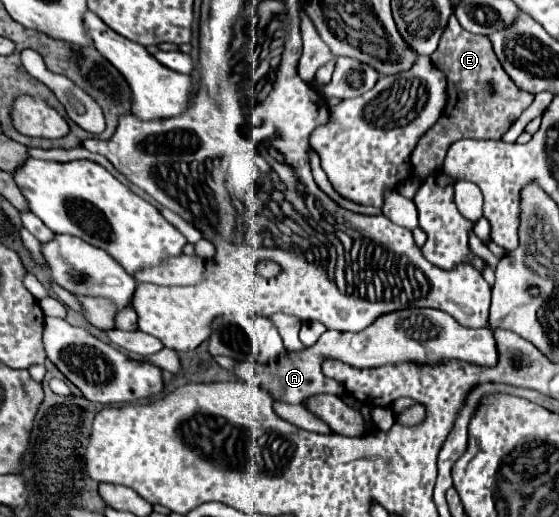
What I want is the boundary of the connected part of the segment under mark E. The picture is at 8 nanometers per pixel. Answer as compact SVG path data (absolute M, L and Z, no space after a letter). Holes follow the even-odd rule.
M451 16L449 18L449 24L439 40L439 48L431 54L431 62L435 68L439 68L445 78L447 78L447 96L449 96L449 104L443 112L443 116L437 120L437 124L419 140L415 152L413 152L413 160L411 165L413 173L420 179L425 179L433 172L439 170L443 166L445 160L445 154L449 150L449 146L453 142L457 142L459 138L501 138L509 126L521 116L521 112L533 102L533 96L529 92L521 92L513 80L509 76L505 76L505 70L501 68L495 52L493 52L493 46L489 44L489 38L487 36L477 36L477 34L471 34L471 32L465 32L457 20L457 16ZM487 82L493 82L493 88L495 92L491 94L487 90Z

